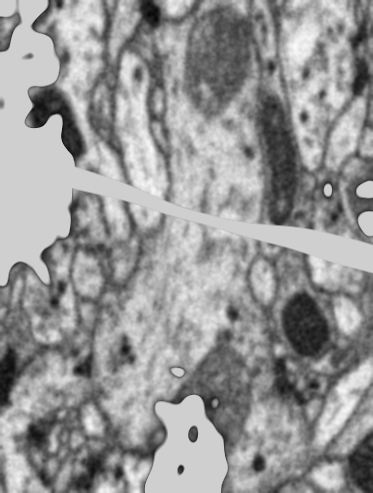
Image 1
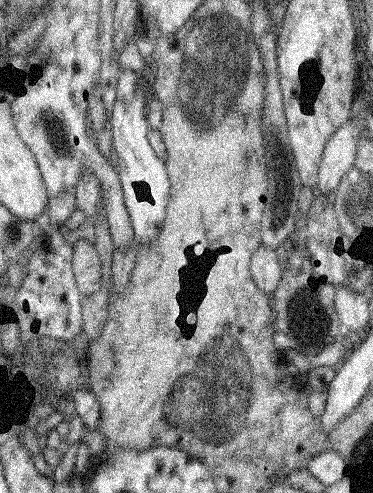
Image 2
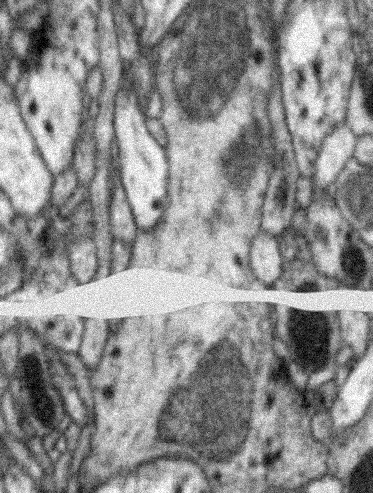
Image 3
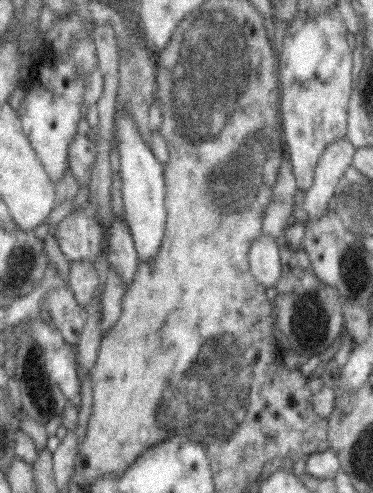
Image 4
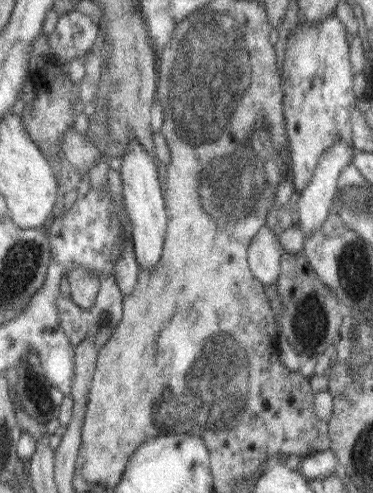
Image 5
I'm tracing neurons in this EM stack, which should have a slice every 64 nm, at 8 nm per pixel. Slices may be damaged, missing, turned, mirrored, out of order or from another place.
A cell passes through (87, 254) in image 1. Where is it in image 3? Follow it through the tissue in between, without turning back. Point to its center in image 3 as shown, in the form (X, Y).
(83, 255)

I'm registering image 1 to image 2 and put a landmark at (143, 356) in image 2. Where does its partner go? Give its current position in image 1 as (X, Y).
(141, 364)

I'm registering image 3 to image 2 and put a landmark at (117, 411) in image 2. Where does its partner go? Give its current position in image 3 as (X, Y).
(117, 423)

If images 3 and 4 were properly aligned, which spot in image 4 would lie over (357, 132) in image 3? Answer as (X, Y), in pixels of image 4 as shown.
(357, 140)

